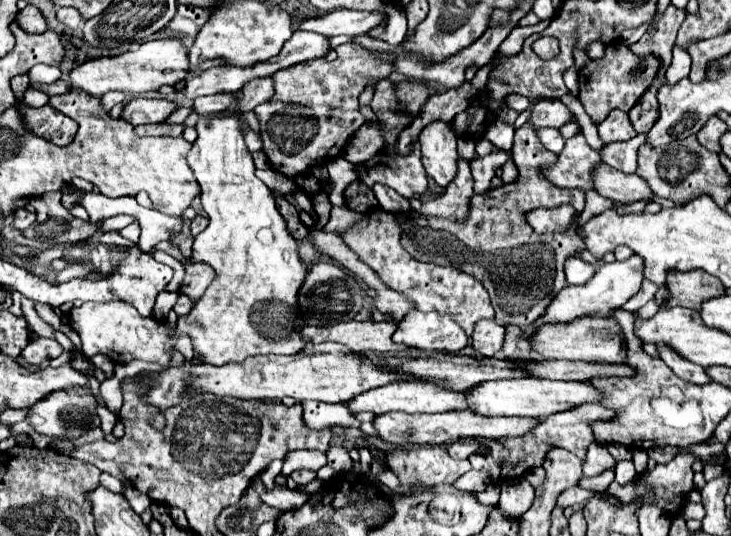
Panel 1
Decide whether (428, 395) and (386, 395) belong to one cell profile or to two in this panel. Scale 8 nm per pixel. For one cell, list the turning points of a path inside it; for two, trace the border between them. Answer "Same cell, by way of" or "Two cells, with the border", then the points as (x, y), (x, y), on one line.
Same cell, by way of (407, 392)

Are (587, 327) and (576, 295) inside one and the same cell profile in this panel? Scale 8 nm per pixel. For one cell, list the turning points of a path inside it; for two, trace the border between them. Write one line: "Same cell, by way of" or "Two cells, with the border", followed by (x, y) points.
Two cells, with the border (528, 340), (533, 336), (533, 333), (535, 332), (536, 328), (539, 328), (542, 324), (548, 322), (562, 323), (582, 319), (585, 317), (610, 316)

